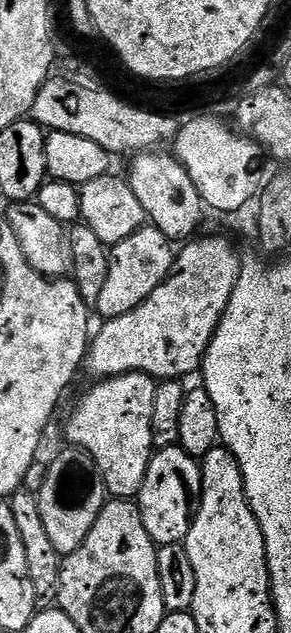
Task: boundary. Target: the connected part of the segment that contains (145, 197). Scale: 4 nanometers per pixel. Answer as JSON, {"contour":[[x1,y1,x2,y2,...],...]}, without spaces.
{"contour":[[140,152,133,157,136,159,132,162,130,181,134,196,142,200,142,208,151,225,157,226,164,235,173,240,191,239,200,226,200,217,206,214,200,201,200,193,183,164,177,162,171,153,160,153,164,152]]}

